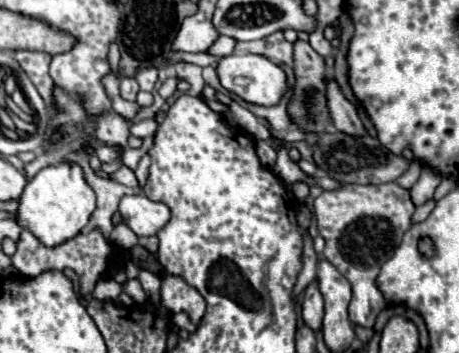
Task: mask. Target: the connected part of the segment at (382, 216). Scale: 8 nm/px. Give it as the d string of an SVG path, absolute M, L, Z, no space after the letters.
M385 183L385 185L343 185L337 191L323 191L314 201L314 216L319 225L319 235L325 239L325 259L337 267L341 275L345 275L353 287L353 297L349 303L349 319L355 325L371 329L375 325L375 319L379 311L385 307L385 299L381 291L375 285L375 279L379 275L381 263L393 255L397 237L399 243L403 239L403 233L413 225L411 215L415 211L415 205L409 197L409 191L399 187L397 183Z

